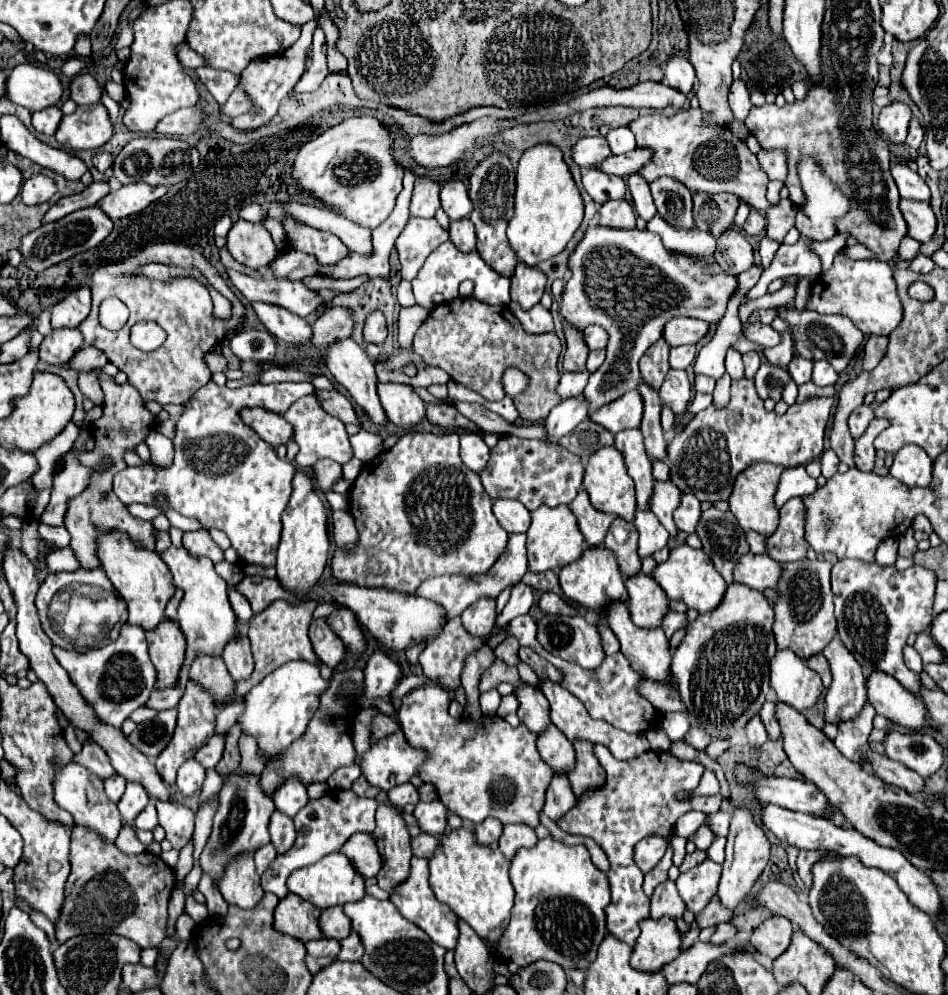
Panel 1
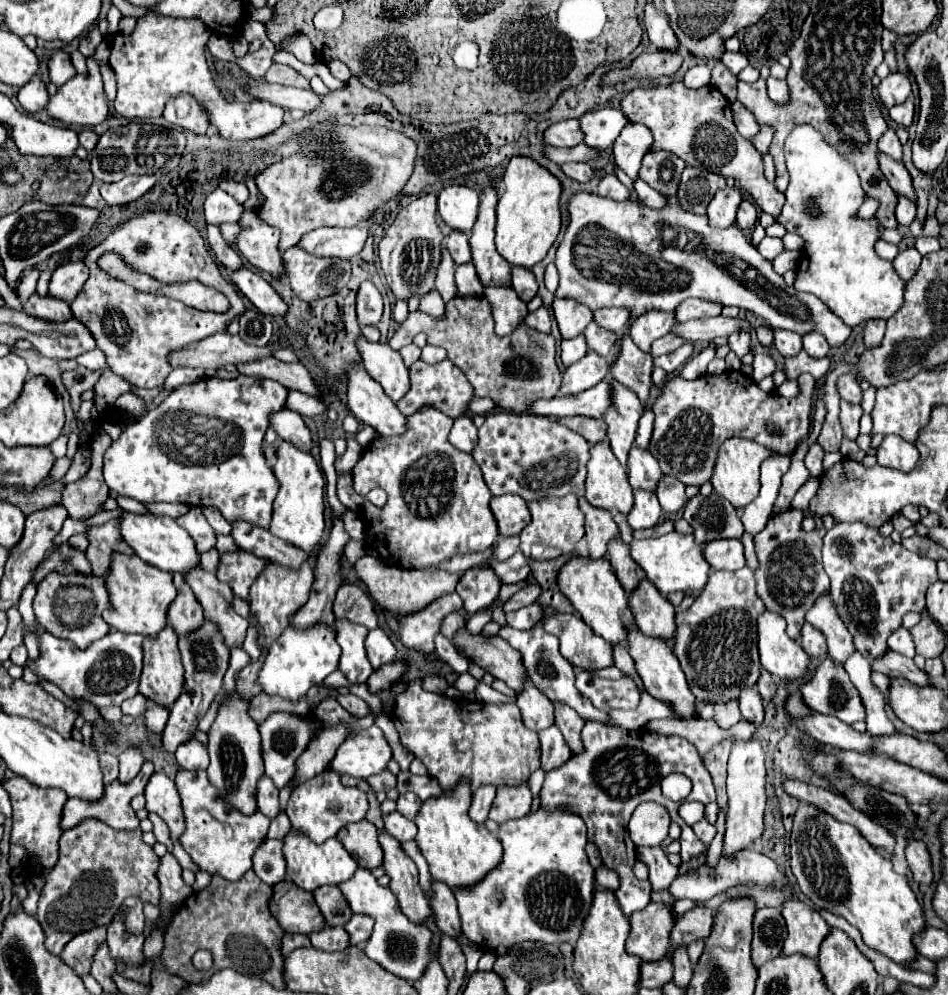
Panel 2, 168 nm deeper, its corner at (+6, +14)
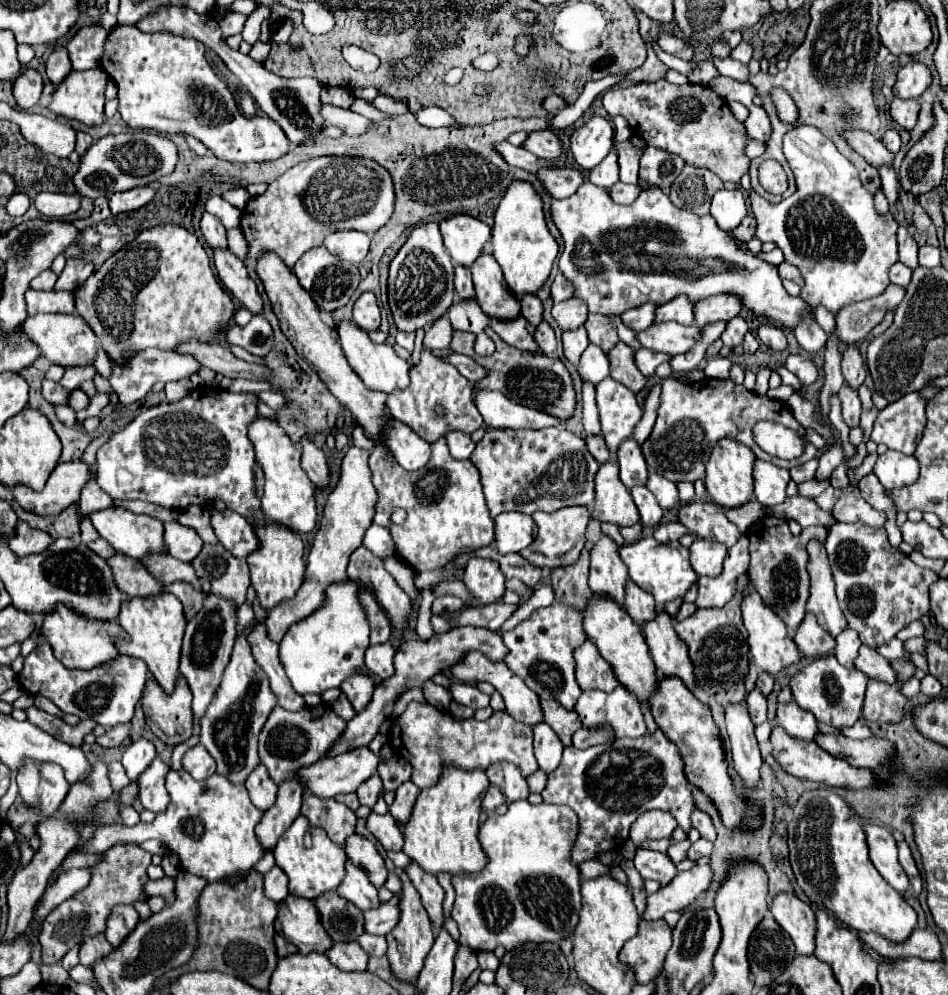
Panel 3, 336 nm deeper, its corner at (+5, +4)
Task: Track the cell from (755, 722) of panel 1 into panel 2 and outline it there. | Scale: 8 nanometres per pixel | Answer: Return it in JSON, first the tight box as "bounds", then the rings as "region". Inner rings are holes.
{"bounds":[739,687,765,725],"region":[[[753,687],[741,689],[739,703],[741,703],[741,715],[743,715],[743,719],[761,725],[765,709],[763,709],[763,701],[761,701],[761,695],[757,693],[757,689],[753,689]]]}

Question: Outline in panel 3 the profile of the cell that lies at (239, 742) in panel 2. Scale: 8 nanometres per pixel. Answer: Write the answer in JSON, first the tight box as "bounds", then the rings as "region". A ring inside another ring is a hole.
{"bounds":[200,625,276,783],"region":[[[248,625],[242,637],[236,639],[230,663],[226,667],[226,675],[222,677],[222,683],[200,723],[200,743],[214,757],[218,765],[216,773],[224,775],[230,783],[246,783],[250,771],[260,765],[258,735],[276,705],[274,695],[270,695],[270,683],[266,679],[266,673],[254,663],[250,645],[246,643],[246,631],[250,631],[250,627],[252,625]]]}

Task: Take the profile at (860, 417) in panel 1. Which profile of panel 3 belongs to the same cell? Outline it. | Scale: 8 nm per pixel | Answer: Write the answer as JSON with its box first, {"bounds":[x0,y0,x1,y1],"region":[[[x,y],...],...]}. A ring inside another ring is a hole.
{"bounds":[842,345,866,389],"region":[[[850,345],[844,353],[844,359],[842,359],[842,375],[844,375],[844,383],[852,389],[858,389],[862,383],[864,383],[864,377],[866,377],[866,367],[864,367],[864,361],[858,353],[858,347]]]}

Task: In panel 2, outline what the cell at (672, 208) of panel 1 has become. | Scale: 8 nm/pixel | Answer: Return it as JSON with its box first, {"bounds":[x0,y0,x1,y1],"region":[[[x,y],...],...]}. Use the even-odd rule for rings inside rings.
{"bounds":[639,151,685,195],"region":[[[649,151],[643,157],[639,177],[647,181],[653,189],[657,189],[661,195],[675,195],[677,193],[677,183],[681,179],[685,163],[669,153],[669,151]]]}

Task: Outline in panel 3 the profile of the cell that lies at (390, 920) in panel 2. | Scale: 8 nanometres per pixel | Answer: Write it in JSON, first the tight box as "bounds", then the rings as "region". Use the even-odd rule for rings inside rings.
{"bounds":[338,861,380,911],"region":[[[350,861],[346,863],[346,879],[338,887],[338,895],[348,899],[350,903],[354,903],[360,911],[380,907],[378,889],[368,881],[366,873],[360,871],[358,867],[354,867]]]}

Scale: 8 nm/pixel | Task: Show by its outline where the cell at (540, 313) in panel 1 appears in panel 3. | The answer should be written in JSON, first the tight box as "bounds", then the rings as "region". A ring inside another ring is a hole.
{"bounds":[534,321,556,355],"region":[[[542,321],[538,327],[536,327],[536,333],[534,333],[534,341],[538,343],[540,351],[546,353],[546,355],[552,355],[556,351],[556,335],[552,331],[552,327]]]}

